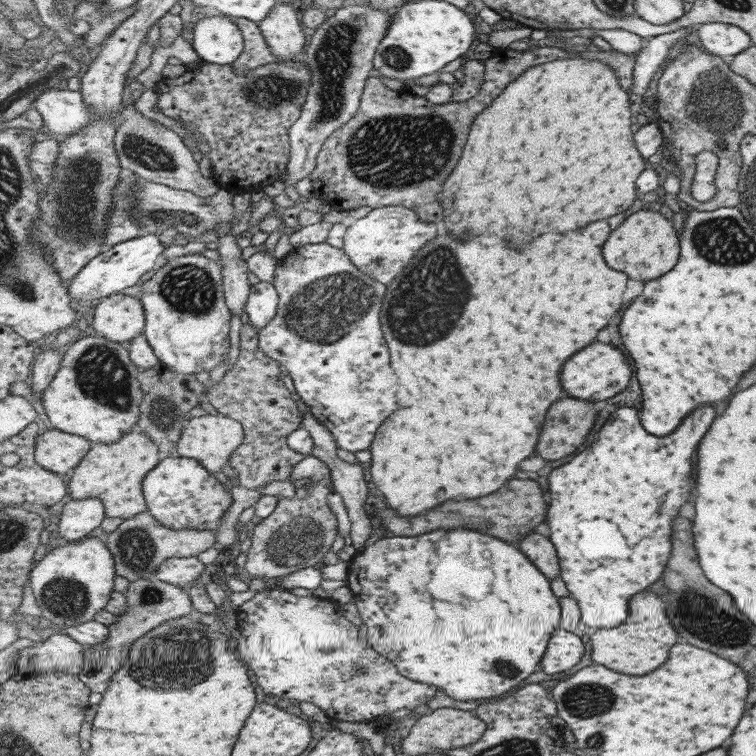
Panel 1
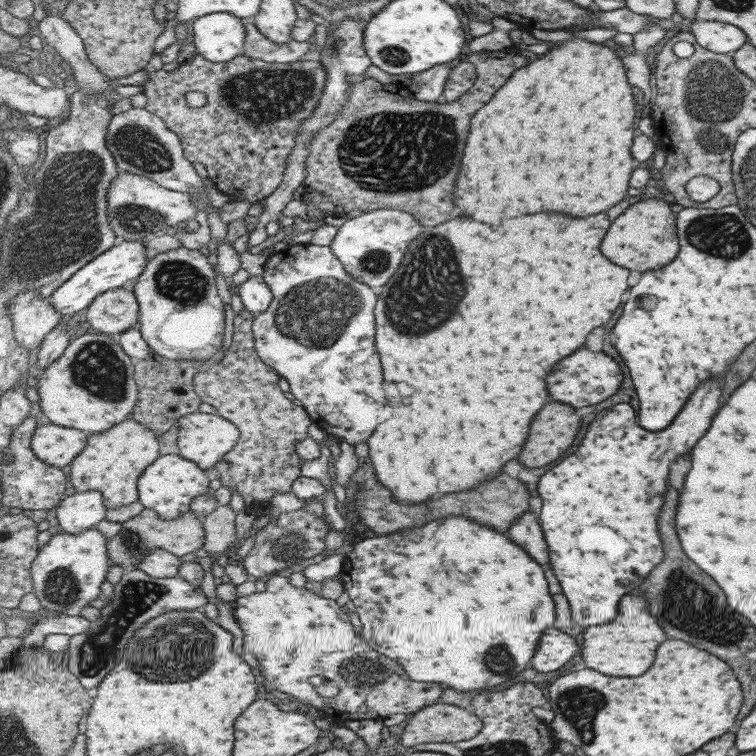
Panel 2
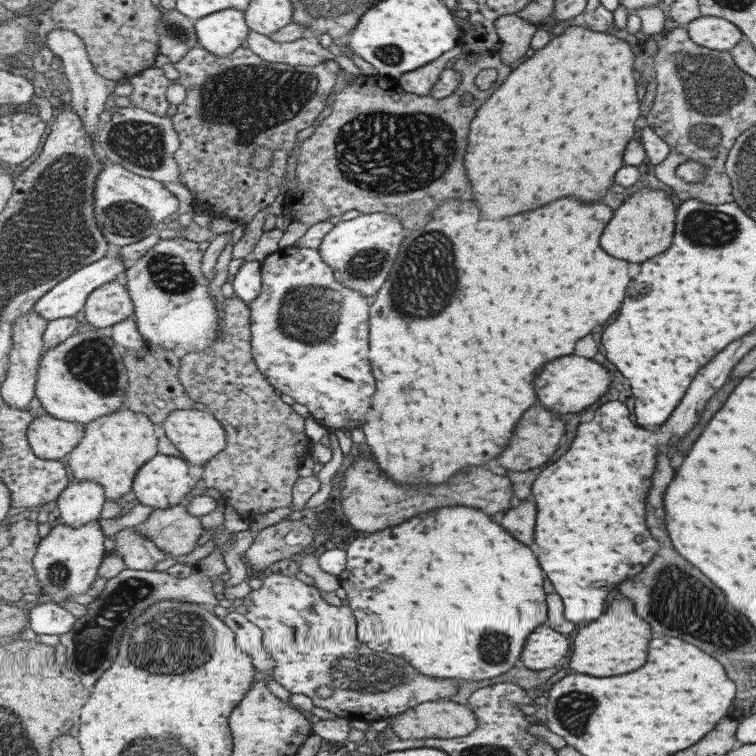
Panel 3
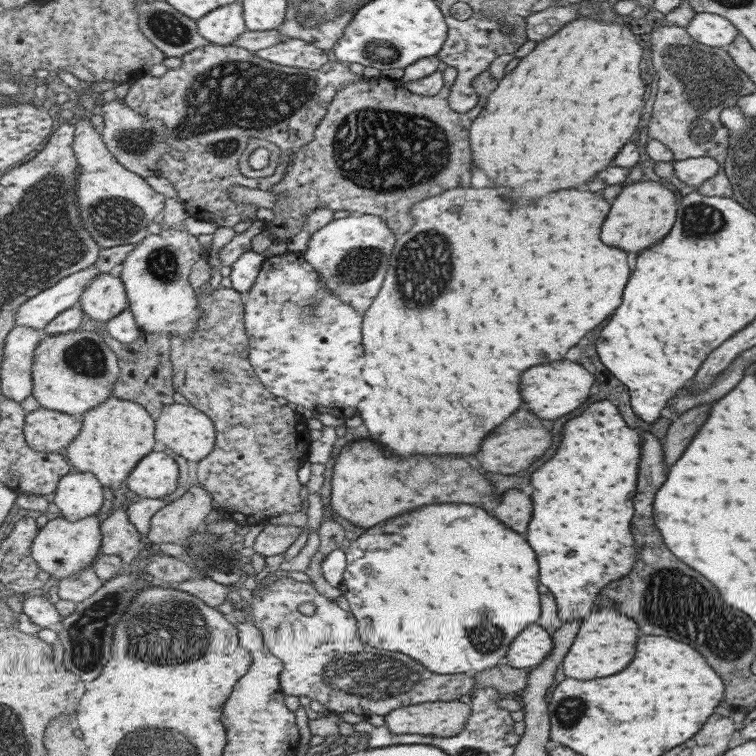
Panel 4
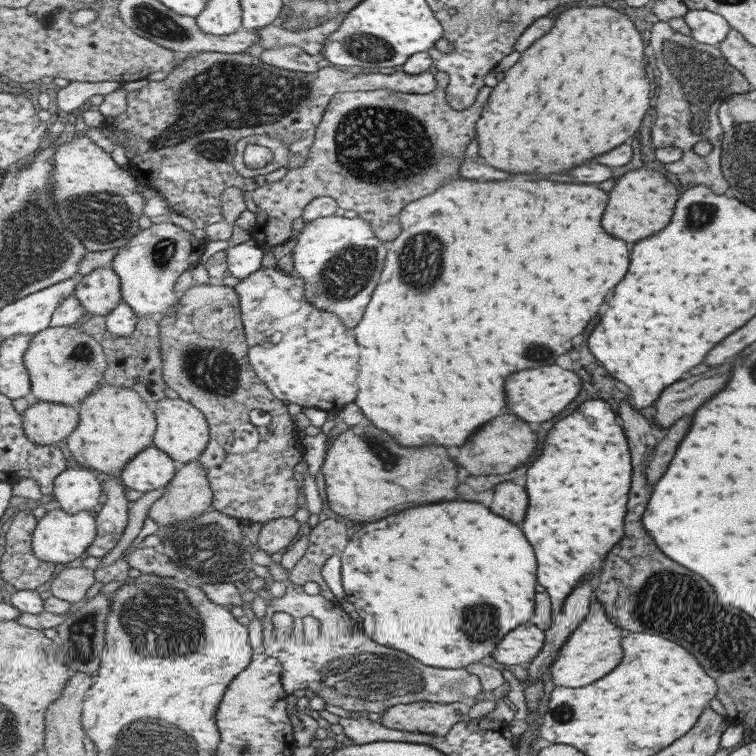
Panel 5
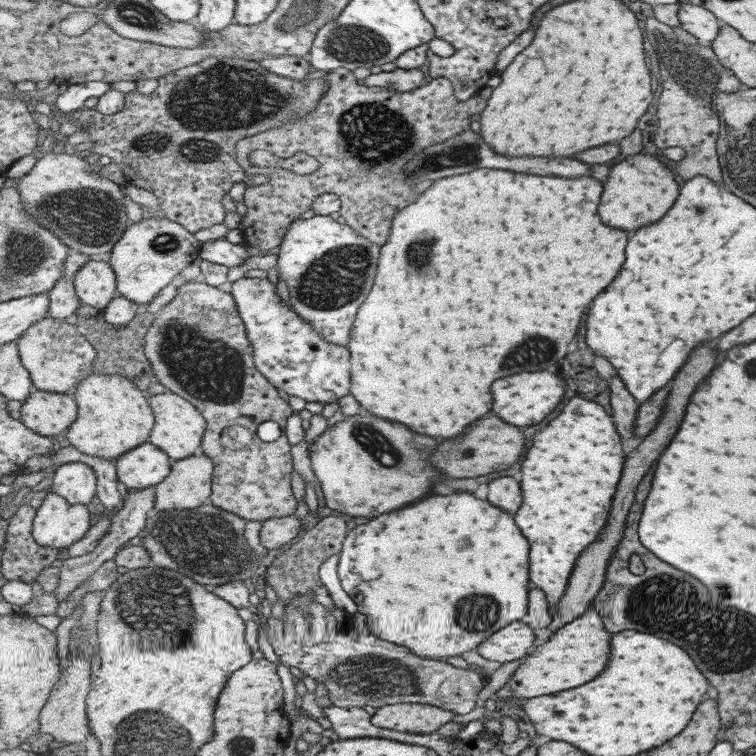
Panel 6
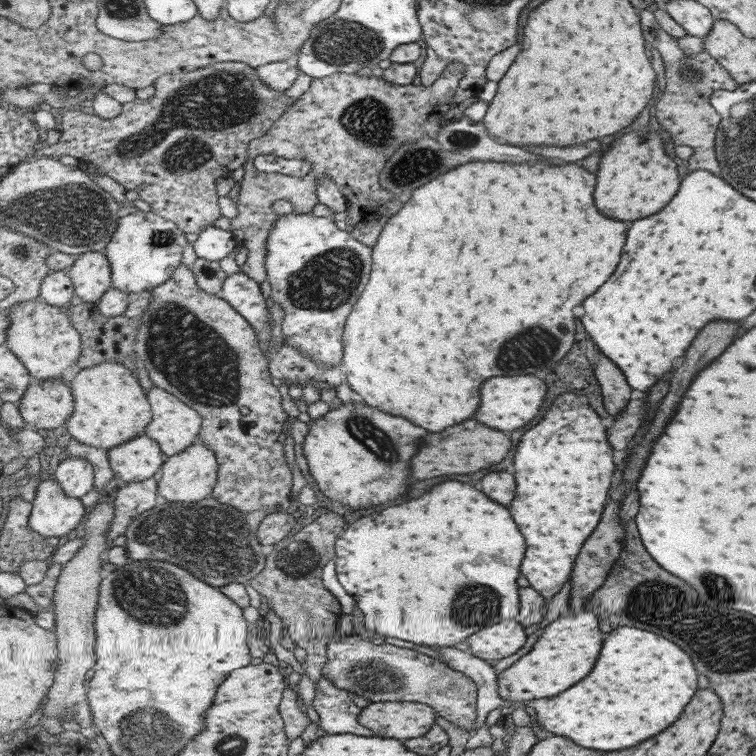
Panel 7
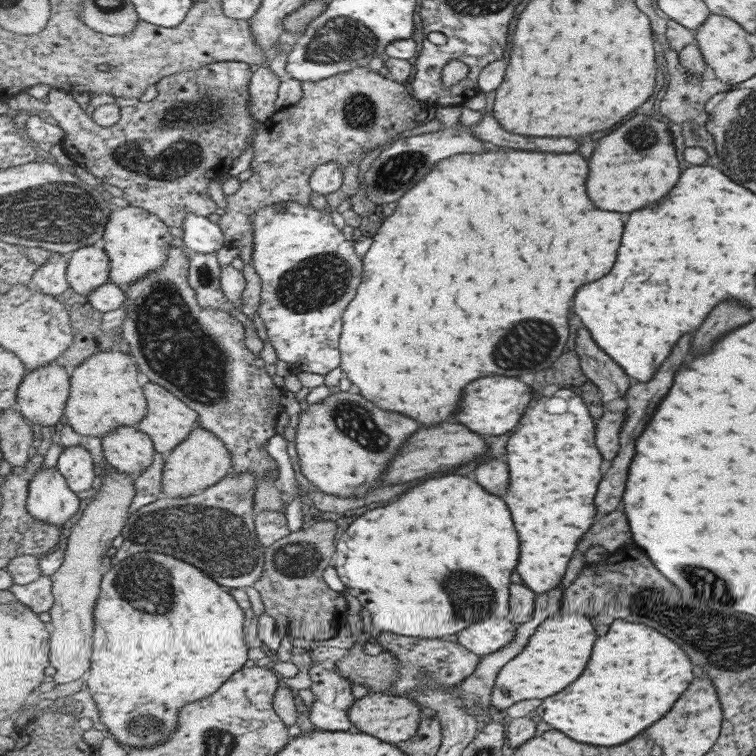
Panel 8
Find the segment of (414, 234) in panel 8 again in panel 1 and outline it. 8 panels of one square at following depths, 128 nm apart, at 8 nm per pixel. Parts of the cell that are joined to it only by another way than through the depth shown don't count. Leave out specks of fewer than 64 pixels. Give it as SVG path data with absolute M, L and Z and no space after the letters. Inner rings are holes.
M595 222L591 228L583 228L579 232L561 234L543 234L535 244L527 246L527 250L517 252L505 240L497 236L475 236L469 242L459 242L453 236L437 236L429 240L418 252L414 260L392 280L385 294L382 310L382 328L387 332L387 344L391 344L391 360L395 360L395 370L399 372L399 412L383 424L383 432L375 438L375 448L371 446L370 477L376 488L385 494L386 504L399 516L419 516L423 510L437 508L449 500L471 500L489 496L501 490L509 480L515 478L519 464L531 458L537 450L541 430L545 426L545 416L549 408L561 400L565 392L561 386L561 370L567 358L579 352L579 348L587 348L597 340L597 334L609 326L613 316L623 308L623 296L629 284L627 274L617 272L605 264L603 246L611 234L609 222Z

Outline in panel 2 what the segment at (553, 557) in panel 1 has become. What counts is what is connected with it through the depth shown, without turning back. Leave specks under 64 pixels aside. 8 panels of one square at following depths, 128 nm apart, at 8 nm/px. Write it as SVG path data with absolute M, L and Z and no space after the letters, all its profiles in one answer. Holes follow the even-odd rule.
M527 514L523 516L523 520L519 520L519 524L515 524L515 528L511 528L511 538L523 546L539 564L549 564L551 562L551 550L549 544L545 540L545 534L535 518L535 514Z

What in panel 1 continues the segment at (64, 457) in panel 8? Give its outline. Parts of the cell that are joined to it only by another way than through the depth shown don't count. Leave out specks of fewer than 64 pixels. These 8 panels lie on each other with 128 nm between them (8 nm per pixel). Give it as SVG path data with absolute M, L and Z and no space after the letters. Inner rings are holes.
M99 498L72 499L63 506L56 532L69 541L90 536L103 524L106 506Z

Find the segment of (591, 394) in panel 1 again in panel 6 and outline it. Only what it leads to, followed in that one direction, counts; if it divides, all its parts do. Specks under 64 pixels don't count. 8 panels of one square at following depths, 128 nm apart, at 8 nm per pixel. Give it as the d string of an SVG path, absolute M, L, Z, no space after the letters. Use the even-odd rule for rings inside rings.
M527 372L499 380L495 384L495 414L515 426L533 426L543 422L563 402L567 394L567 380L553 372Z

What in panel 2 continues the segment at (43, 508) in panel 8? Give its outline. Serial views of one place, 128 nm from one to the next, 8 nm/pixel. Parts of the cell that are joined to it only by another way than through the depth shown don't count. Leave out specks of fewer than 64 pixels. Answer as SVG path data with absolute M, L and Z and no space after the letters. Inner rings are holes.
M97 527L81 534L57 533L40 548L32 567L34 594L41 606L57 615L81 616L81 612L102 596L102 586L111 568L109 540Z

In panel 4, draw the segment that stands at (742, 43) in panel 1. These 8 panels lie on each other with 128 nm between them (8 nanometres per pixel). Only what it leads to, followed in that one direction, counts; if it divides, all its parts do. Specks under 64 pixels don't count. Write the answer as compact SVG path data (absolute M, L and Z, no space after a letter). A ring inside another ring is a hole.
M709 12L697 13L686 29L695 40L709 47L724 48L738 34L726 17Z

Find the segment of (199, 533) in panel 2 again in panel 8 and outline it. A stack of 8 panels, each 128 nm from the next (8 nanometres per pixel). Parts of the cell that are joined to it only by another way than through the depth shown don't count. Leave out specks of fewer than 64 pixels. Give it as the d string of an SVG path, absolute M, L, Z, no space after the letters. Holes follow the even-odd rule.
M200 425L195 427L190 436L187 436L187 439L166 457L162 490L171 497L187 498L200 494L215 486L230 473L231 467L234 466L231 450L225 446L225 442Z

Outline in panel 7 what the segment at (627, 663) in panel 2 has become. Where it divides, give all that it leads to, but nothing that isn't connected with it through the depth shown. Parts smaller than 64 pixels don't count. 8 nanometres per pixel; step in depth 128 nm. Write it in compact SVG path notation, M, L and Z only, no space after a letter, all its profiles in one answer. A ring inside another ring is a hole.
M591 611L565 612L559 616L542 630L539 639L525 656L498 675L499 695L509 701L527 703L533 699L556 697L557 694L561 694L561 692L569 690L571 686L579 684L581 680L585 680L593 672L595 662L603 650L603 630L599 626L601 626L601 622L599 622L598 614Z

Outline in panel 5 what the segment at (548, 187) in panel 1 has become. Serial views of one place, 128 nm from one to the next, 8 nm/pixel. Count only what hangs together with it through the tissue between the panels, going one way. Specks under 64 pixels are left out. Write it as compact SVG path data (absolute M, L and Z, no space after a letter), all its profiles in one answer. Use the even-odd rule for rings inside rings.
M604 4L593 6L593 8L573 7L567 14L557 15L557 24L551 30L551 34L543 36L543 40L535 42L529 50L525 50L521 60L494 87L482 118L478 121L476 136L479 136L481 156L485 158L487 164L491 164L491 166L495 166L503 172L509 170L509 172L515 172L515 174L533 174L533 172L537 174L539 172L539 176L545 180L549 174L567 174L567 170L571 170L575 166L583 166L583 164L595 160L597 156L607 154L613 148L625 144L627 138L637 134L637 130L641 128L641 118L645 118L649 108L651 108L651 82L649 82L647 70L645 70L645 44L643 44L641 32L633 24L633 20L629 20L629 16Z

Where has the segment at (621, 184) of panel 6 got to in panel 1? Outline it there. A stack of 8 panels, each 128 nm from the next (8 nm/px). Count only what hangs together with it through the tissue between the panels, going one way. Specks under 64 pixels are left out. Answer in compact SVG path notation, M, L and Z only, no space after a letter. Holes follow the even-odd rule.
M641 208L639 211L631 214L613 234L611 240L607 242L605 256L611 268L627 272L631 278L649 282L655 278L665 276L675 268L675 264L681 258L681 241L680 233L673 221L664 216L661 212Z

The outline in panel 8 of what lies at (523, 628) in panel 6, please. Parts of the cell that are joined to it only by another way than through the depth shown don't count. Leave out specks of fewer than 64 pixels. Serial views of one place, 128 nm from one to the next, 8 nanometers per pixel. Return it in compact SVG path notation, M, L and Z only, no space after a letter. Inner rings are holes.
M507 617L491 618L461 632L457 642L481 658L495 655L518 638L518 626Z

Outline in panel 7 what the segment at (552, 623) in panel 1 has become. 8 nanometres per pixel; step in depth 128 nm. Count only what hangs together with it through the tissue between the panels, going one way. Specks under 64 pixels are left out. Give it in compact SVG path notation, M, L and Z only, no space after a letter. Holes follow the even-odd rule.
M445 482L445 484L433 488L429 494L425 494L417 500L405 502L401 506L387 508L379 514L365 516L344 531L344 534L338 538L336 547L337 556L335 559L339 580L349 594L357 598L358 609L364 614L363 623L369 634L406 640L436 650L453 648L453 646L457 646L457 644L461 644L461 642L465 642L465 640L467 641L467 639L482 632L485 628L510 619L517 619L522 612L522 596L520 596L517 580L521 576L521 564L523 564L523 558L525 558L525 552L527 552L525 536L521 534L519 526L515 524L511 512L505 506L489 500L483 492L475 490L471 484Z

